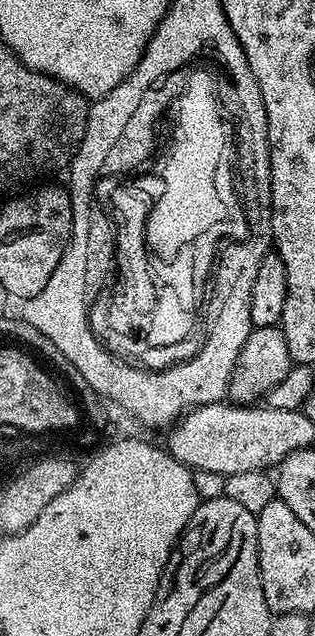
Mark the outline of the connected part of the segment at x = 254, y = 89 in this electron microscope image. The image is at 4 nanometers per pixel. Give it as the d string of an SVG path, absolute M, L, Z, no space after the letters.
M239 43L228 44L224 48L234 48L224 50L224 54L235 84L240 90L244 90L244 116L248 116L248 128L242 135L241 174L246 190L246 210L250 210L250 223L254 226L254 242L243 250L226 254L226 258L222 258L222 270L218 270L218 286L208 296L207 302L210 303L206 306L206 339L201 342L201 337L190 338L190 365L163 375L133 371L106 355L103 349L98 349L96 336L90 330L90 310L107 289L116 266L116 230L111 218L96 201L98 178L103 177L101 169L104 159L111 151L110 142L106 142L106 118L112 116L112 98L108 97L112 96L112 92L89 103L86 131L68 167L68 189L72 204L70 245L60 264L56 264L56 272L52 272L48 284L44 284L37 296L21 303L20 317L48 336L102 399L114 402L144 425L154 428L169 427L193 408L221 403L229 395L236 356L240 356L244 340L248 340L250 331L254 329L252 287L256 284L256 271L260 268L260 260L264 260L264 256L272 250L272 172L264 96L260 96L260 84L256 84L256 76L252 76L248 60L238 56L240 52L244 52L244 48L240 48Z

